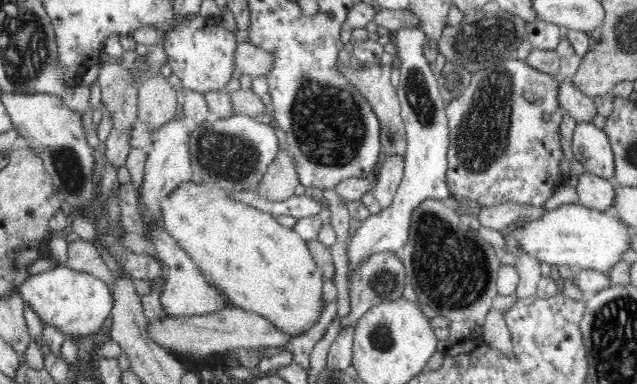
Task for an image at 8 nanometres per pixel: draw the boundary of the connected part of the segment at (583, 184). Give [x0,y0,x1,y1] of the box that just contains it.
[575,172,614,212]

